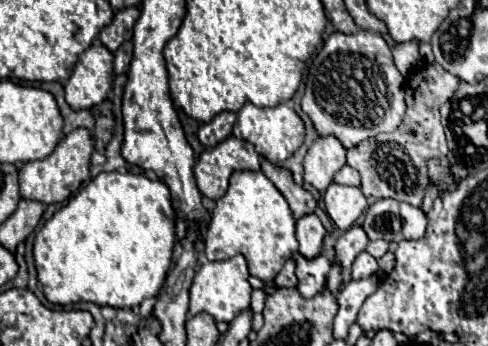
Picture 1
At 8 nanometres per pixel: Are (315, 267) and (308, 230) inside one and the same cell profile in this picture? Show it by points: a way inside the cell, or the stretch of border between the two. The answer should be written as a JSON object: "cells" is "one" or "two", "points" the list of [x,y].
{"cells":"two","points":[[298,251],[300,252],[300,254],[302,254],[302,256],[305,256],[309,259],[315,258],[316,256],[319,256],[321,253],[325,252]]}

